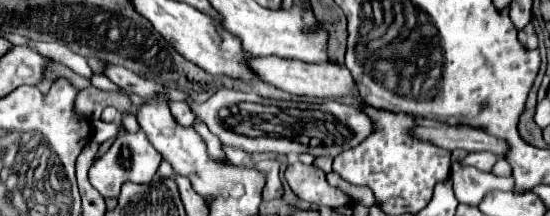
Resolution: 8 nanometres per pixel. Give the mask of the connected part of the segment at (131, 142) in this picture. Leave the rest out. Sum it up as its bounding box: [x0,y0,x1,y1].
[89,131,161,199]

